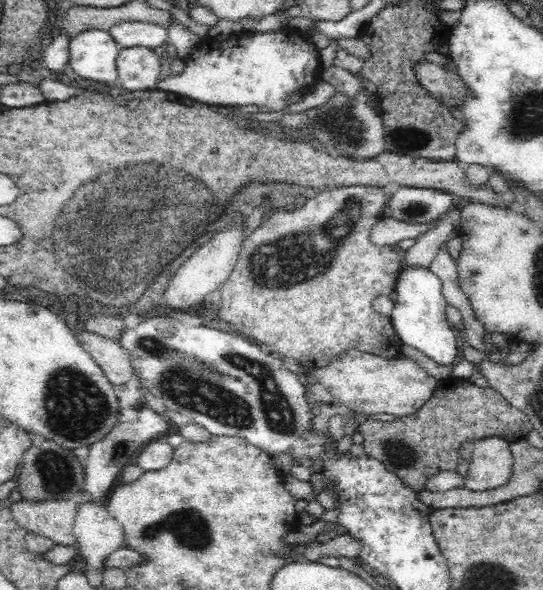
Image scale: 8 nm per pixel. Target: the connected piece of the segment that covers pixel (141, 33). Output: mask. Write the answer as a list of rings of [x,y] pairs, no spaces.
[[[121,22],[108,32],[121,50],[134,47],[162,50],[168,41],[165,27],[147,22]]]

